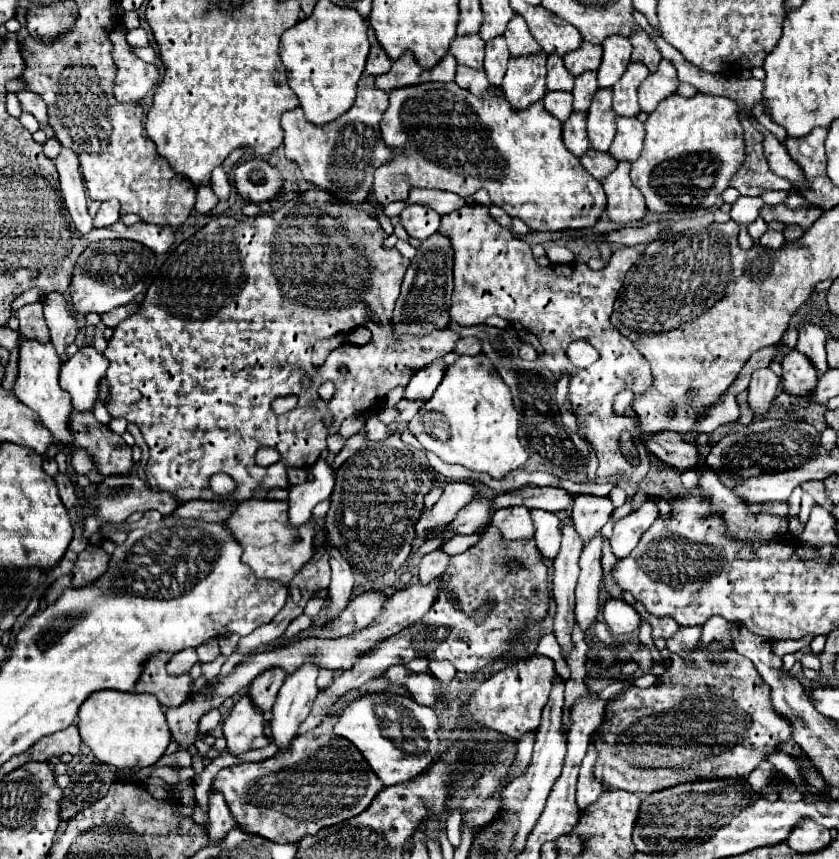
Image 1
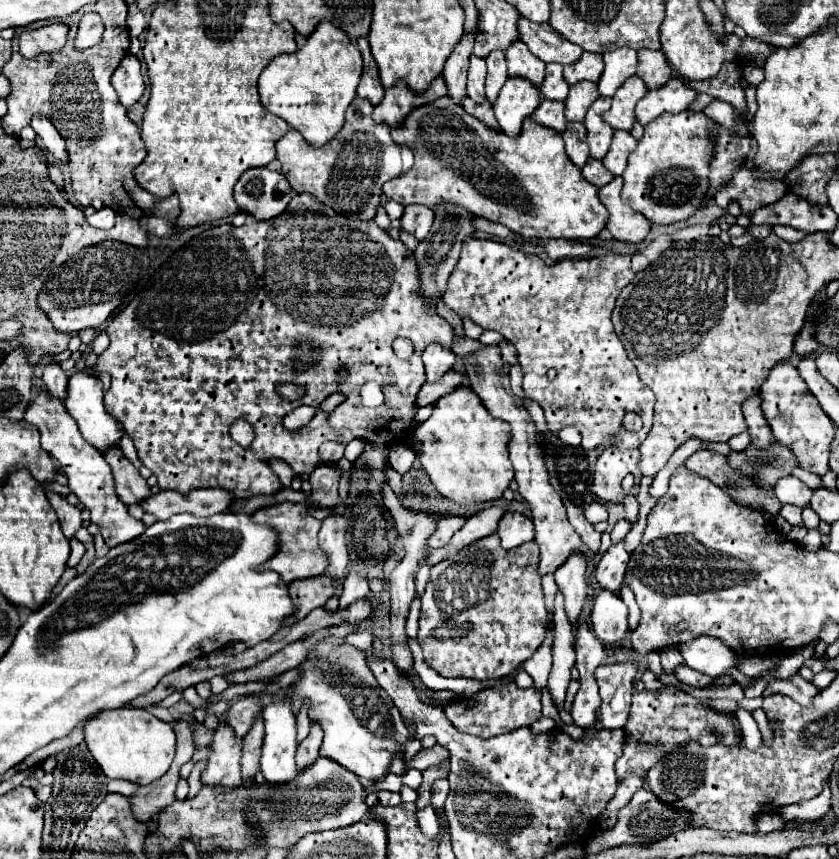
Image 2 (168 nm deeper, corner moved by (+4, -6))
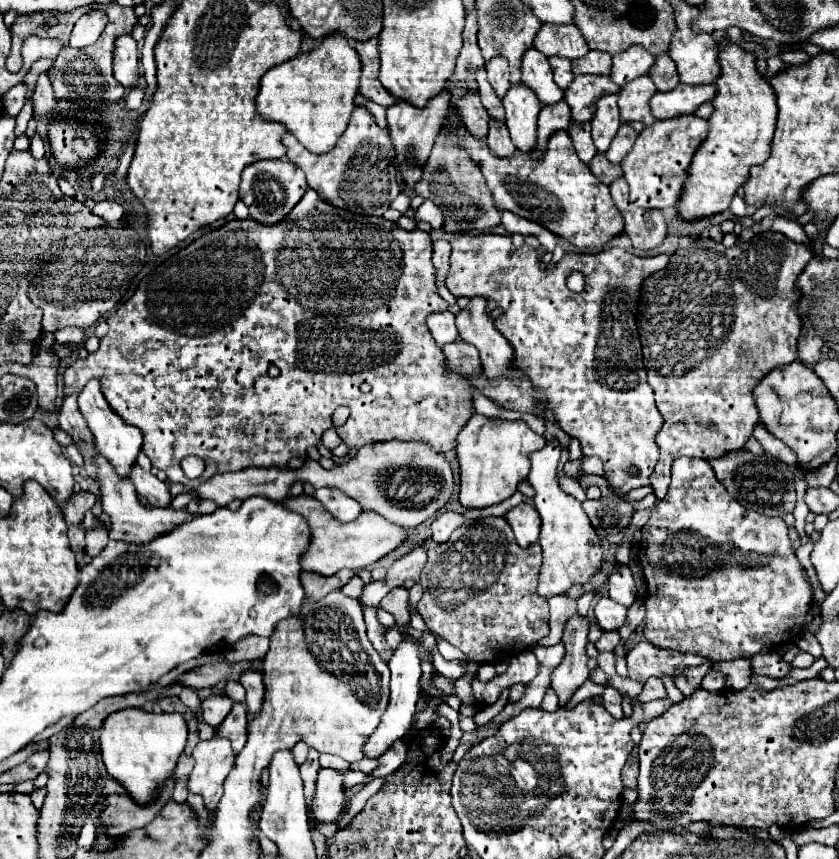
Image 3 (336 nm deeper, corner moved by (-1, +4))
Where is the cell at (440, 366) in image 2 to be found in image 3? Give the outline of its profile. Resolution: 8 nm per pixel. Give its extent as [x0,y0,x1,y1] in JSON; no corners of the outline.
[427,311,459,347]

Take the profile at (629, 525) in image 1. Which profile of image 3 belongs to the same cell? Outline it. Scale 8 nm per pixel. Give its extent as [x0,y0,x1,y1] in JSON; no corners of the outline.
[607,565,637,607]

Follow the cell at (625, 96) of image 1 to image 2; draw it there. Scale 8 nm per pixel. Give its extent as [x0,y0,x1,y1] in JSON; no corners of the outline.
[604,75,648,131]

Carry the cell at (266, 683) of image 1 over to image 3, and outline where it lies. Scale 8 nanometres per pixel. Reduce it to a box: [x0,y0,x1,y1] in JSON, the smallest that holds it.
[215,703,247,755]

